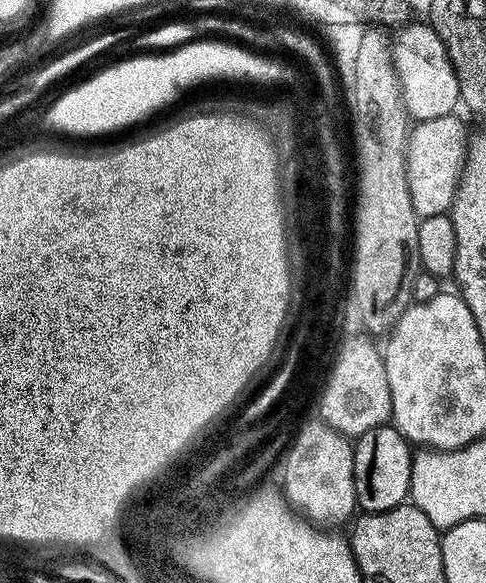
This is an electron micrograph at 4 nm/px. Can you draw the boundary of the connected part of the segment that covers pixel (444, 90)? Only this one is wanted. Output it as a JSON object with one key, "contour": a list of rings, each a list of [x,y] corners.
{"contour":[[[409,22],[395,32],[391,40],[391,66],[396,72],[403,105],[412,121],[446,117],[461,102],[455,70],[438,33],[427,22]]]}

